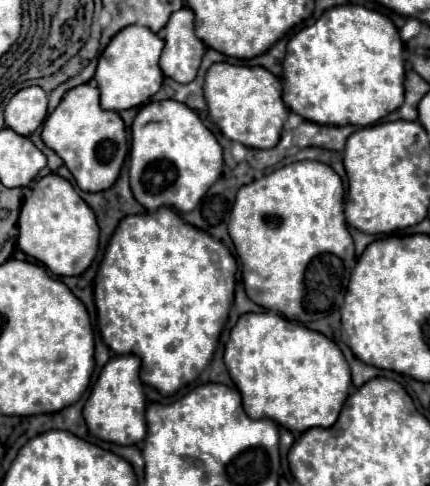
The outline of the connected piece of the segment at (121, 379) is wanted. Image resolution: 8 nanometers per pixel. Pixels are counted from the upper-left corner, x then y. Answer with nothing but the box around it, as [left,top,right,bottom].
[83,356,147,446]

